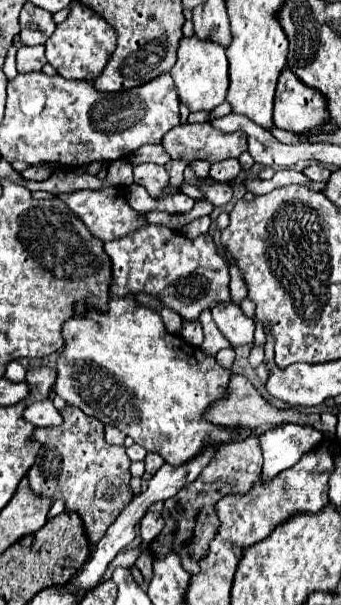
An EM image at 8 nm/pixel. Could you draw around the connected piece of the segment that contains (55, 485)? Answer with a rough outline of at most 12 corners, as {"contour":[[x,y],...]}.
{"contour":[[75,406],[31,434],[35,494],[97,544],[133,500],[125,446]]}

